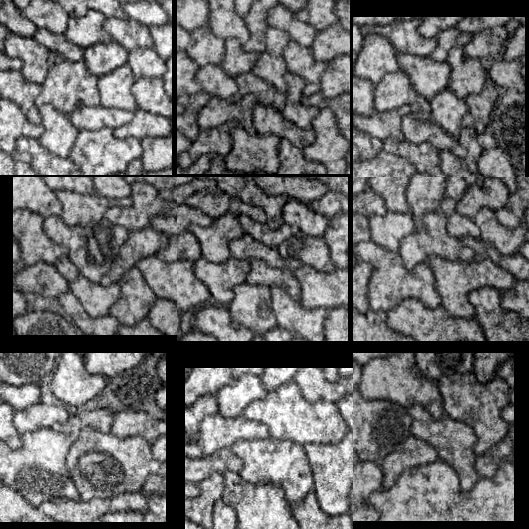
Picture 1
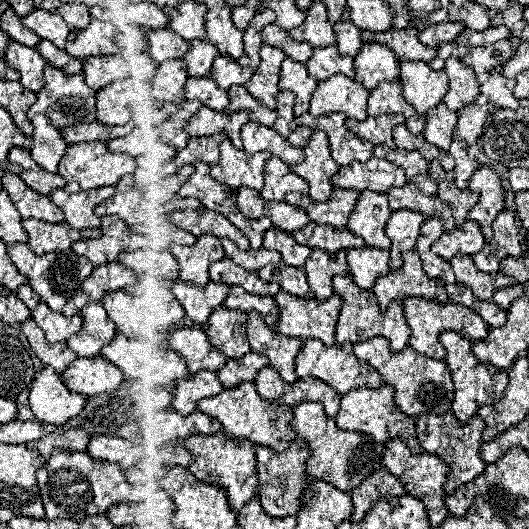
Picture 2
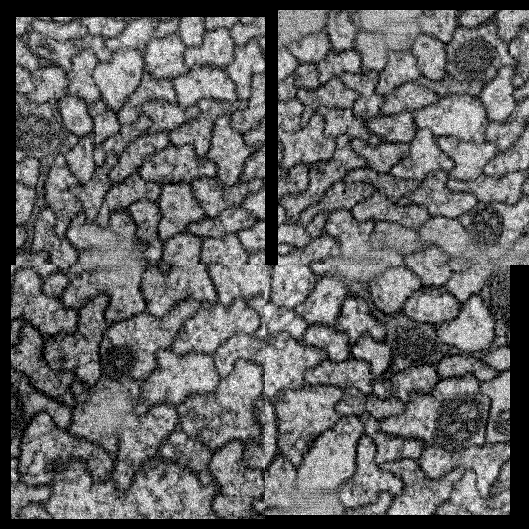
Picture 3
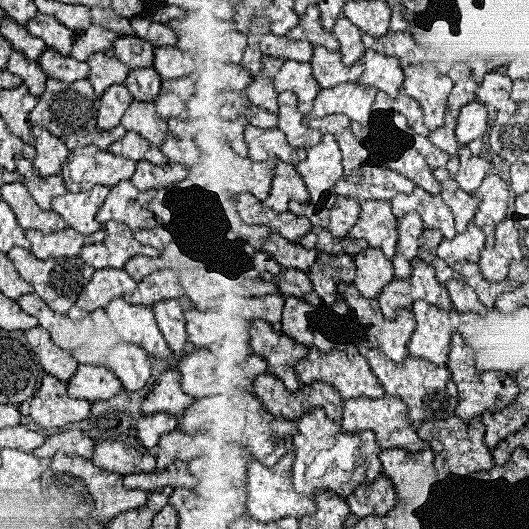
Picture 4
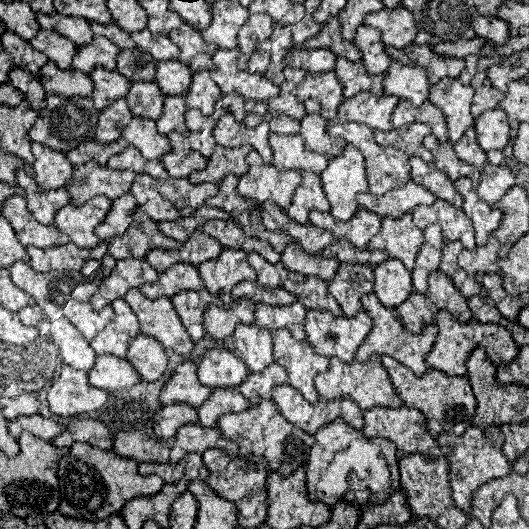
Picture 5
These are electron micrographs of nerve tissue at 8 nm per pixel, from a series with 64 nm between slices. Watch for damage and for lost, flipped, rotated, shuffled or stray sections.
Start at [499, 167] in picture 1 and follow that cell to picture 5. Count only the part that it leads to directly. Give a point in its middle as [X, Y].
[516, 204]

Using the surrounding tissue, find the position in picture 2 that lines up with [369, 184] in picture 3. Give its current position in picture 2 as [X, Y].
[177, 215]

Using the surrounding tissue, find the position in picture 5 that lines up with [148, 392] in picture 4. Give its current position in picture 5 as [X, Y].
[165, 380]

